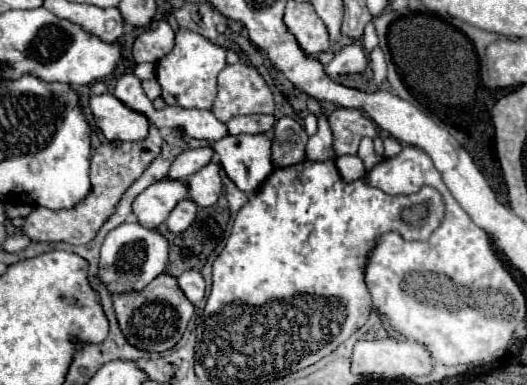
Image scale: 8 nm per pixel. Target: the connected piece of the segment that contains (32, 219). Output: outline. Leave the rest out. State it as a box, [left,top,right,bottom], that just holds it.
[23,127,161,245]

